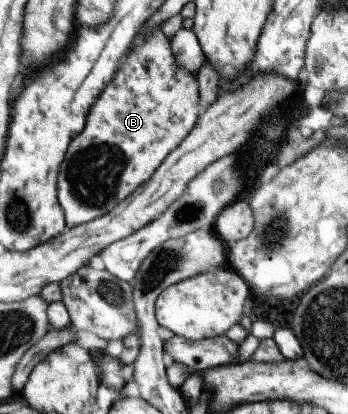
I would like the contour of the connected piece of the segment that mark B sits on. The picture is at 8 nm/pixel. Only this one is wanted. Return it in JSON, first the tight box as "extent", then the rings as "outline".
{"extent":[59,28,201,228],"outline":[[[161,28],[149,36],[141,33],[134,41],[132,52],[125,58],[115,79],[101,94],[89,114],[85,132],[73,140],[60,172],[59,192],[68,228],[76,228],[109,214],[117,204],[128,199],[153,179],[161,164],[193,131],[200,121],[201,98],[197,73],[189,72],[177,64],[172,41]]]}

